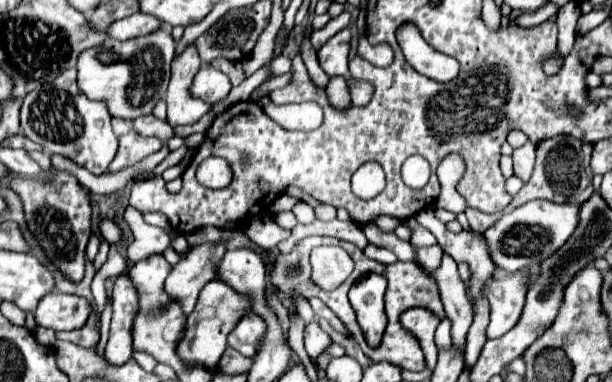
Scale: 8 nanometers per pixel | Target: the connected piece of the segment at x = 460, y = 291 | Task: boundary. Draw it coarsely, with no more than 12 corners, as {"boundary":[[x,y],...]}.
{"boundary":[[443,253],[439,283],[453,345],[465,351],[473,323],[465,283],[455,259]]}

